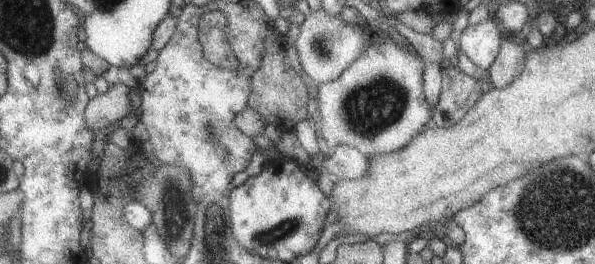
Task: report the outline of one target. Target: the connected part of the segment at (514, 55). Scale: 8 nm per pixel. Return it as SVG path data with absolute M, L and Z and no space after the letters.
M503 32L500 49L492 65L488 67L489 83L496 89L502 89L523 70L525 60L525 47L515 38Z

